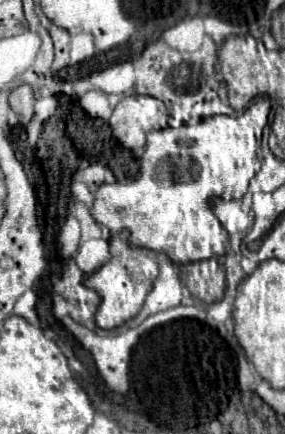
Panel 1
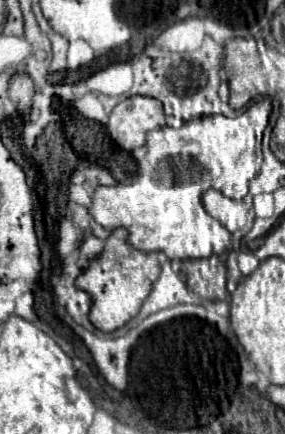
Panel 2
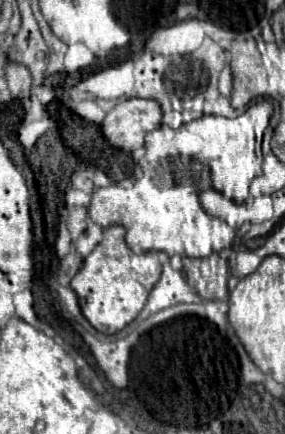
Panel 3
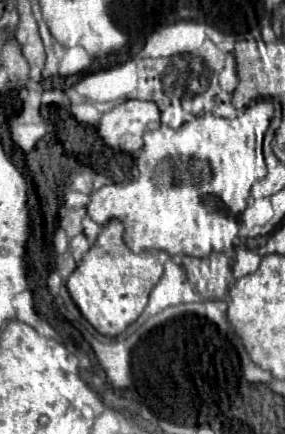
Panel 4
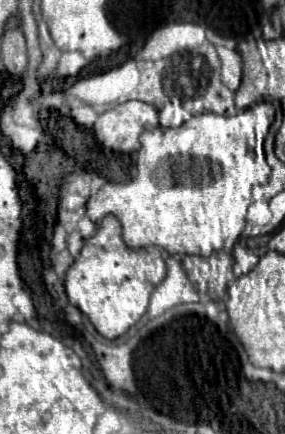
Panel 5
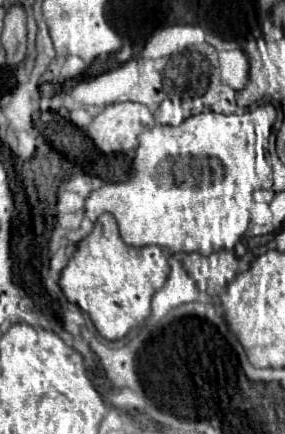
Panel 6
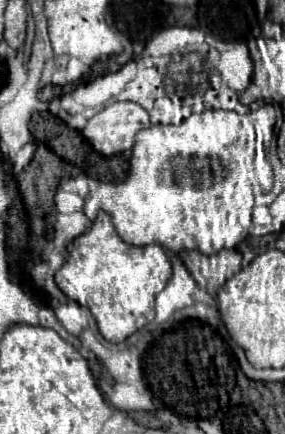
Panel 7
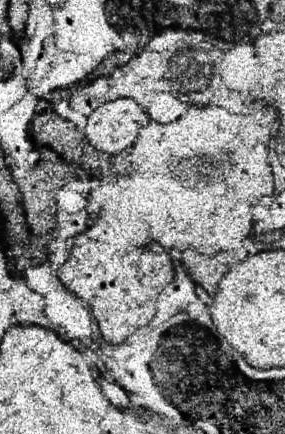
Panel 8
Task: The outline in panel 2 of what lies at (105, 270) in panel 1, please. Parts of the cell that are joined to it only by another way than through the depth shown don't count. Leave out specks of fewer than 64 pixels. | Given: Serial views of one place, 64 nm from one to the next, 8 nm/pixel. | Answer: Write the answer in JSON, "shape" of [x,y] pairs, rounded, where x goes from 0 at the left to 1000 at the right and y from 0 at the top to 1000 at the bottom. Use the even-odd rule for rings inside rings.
{"shape":[[[407,525],[372,548],[365,576],[337,594],[323,594],[309,618],[288,622],[288,631],[267,641],[267,664],[323,682],[316,742],[358,765],[400,765],[491,719],[491,705],[526,677],[533,654],[554,645],[554,636],[554,585],[470,576],[435,553],[435,525]]]}

